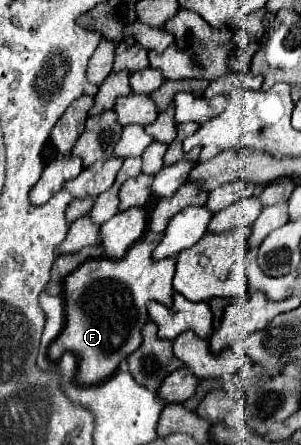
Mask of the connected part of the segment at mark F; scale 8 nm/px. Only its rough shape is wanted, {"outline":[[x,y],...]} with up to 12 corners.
{"outline":[[160,238],[90,258],[66,278],[48,350],[104,382],[142,344],[150,300],[172,306]]}

